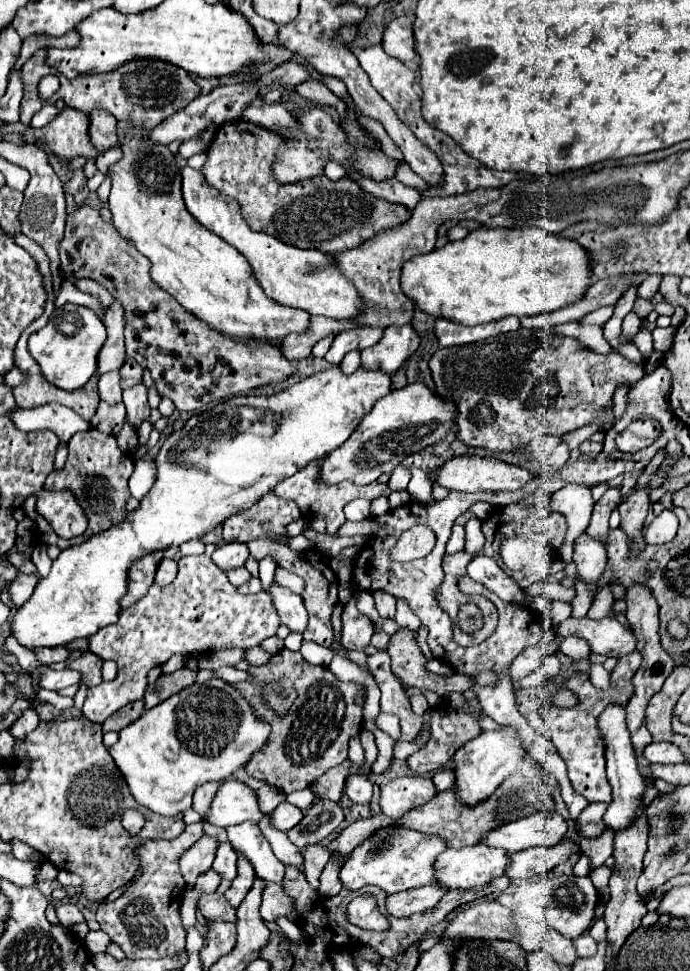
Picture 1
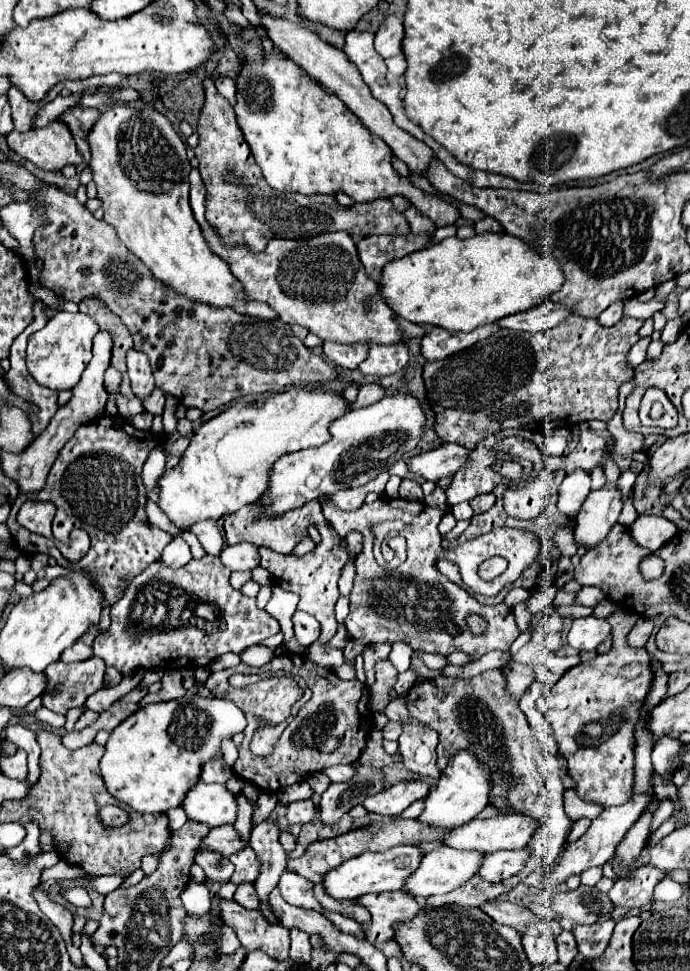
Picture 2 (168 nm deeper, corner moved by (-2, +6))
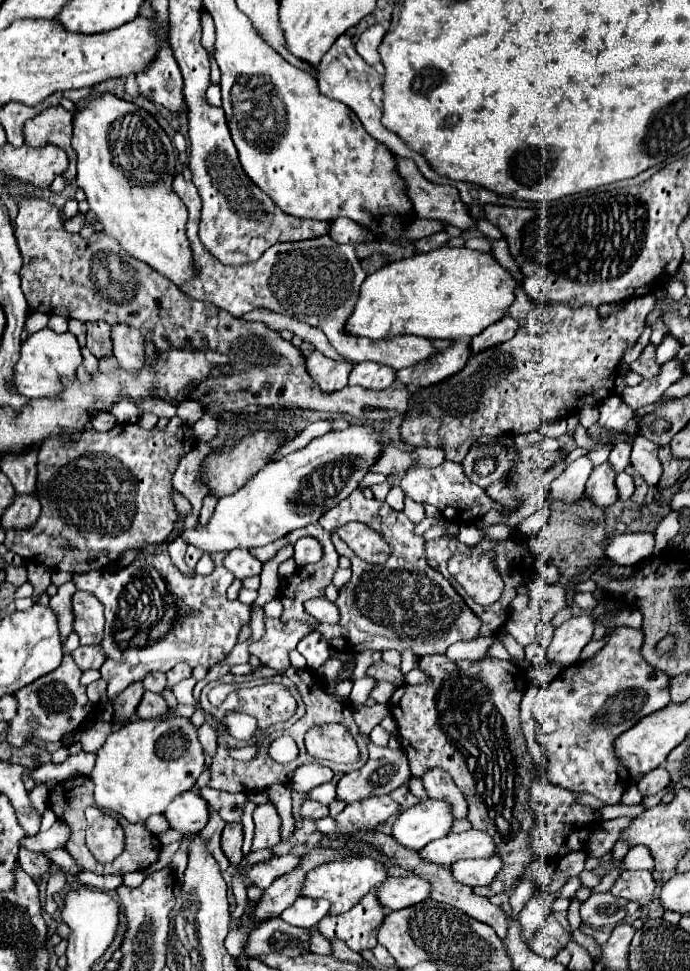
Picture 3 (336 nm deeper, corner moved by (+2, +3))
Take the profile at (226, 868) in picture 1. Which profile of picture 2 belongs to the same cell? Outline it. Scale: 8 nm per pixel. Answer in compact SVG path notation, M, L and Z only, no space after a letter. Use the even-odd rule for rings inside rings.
M249 847L231 855L229 859L235 865L235 873L231 877L231 883L239 885L239 883L255 883L257 881L259 873L261 873L261 861Z

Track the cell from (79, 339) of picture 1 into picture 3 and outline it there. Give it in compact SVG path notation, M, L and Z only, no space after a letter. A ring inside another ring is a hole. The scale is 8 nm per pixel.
M43 328L27 338L21 346L21 358L15 364L15 390L27 398L53 398L61 394L63 384L61 378L75 378L77 368L81 366L81 346L71 332L53 332L51 328Z

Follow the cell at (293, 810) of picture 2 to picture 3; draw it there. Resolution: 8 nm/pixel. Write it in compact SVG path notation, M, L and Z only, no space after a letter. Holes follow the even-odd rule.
M307 800L307 802L303 802L299 814L303 820L319 820L319 818L325 818L329 814L329 810L327 810L327 806L323 806L319 802Z

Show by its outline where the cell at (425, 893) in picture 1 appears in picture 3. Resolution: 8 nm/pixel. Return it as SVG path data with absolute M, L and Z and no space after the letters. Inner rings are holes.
M367 894L349 912L339 916L325 916L317 930L325 938L341 938L355 952L373 950L377 946L377 930L385 918L385 908L377 902L375 894Z

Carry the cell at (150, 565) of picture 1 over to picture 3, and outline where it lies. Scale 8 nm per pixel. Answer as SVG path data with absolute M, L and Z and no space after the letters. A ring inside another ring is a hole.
M177 416L159 430L143 430L135 424L117 424L109 432L87 430L73 440L67 434L47 438L39 448L39 478L37 492L41 500L41 516L33 530L5 530L5 546L25 560L45 564L69 574L85 574L101 570L105 564L119 560L129 548L159 544L169 536L177 520L175 504L171 502L171 476L183 454L195 444L189 424ZM65 544L73 544L75 552L63 552Z

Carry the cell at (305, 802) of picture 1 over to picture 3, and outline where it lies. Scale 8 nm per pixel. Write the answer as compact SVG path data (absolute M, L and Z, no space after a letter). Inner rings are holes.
M331 780L329 784L323 784L323 786L317 786L313 790L307 792L307 798L309 800L315 800L315 802L321 802L325 806L329 806L333 800L335 800L335 784L337 780Z

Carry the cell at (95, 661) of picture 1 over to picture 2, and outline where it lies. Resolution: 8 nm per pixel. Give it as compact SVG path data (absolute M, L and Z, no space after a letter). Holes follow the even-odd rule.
M91 657L83 663L57 661L45 669L47 687L41 693L43 707L65 715L73 707L83 707L85 699L99 691L105 677L105 663Z

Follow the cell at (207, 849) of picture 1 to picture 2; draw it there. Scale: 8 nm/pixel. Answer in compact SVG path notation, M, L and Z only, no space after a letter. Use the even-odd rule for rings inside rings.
M221 825L221 827L213 827L209 831L209 835L203 839L203 843L215 851L219 851L221 855L229 857L235 851L245 849L239 833L233 829L233 825Z

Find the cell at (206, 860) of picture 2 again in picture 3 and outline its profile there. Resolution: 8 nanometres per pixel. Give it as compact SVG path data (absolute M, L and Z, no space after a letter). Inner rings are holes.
M211 810L211 816L209 816L209 822L207 822L207 826L201 830L201 838L203 838L203 842L205 842L205 846L207 846L207 850L213 854L213 858L217 860L217 864L219 864L219 868L221 868L221 872L225 872L227 868L229 868L229 860L225 858L225 854L221 852L221 846L219 846L219 836L221 836L221 830L225 828L225 822L221 820L221 816L215 812L215 810Z

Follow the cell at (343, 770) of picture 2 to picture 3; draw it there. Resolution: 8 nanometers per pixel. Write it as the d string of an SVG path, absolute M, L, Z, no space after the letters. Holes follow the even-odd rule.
M303 764L299 770L295 770L295 776L291 778L291 788L297 792L309 792L315 786L321 786L325 782L333 780L333 770L325 768L321 764Z

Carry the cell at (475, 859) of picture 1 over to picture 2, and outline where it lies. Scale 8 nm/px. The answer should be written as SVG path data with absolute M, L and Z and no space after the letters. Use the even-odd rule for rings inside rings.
M441 845L439 849L427 853L423 859L421 859L421 865L417 867L417 871L413 871L407 881L405 881L405 891L409 895L413 895L415 899L427 899L431 895L443 895L443 893L449 893L457 887L461 887L465 881L469 881L471 877L477 875L477 867L481 863L481 853L477 851L457 851L457 849L449 849L445 845Z

